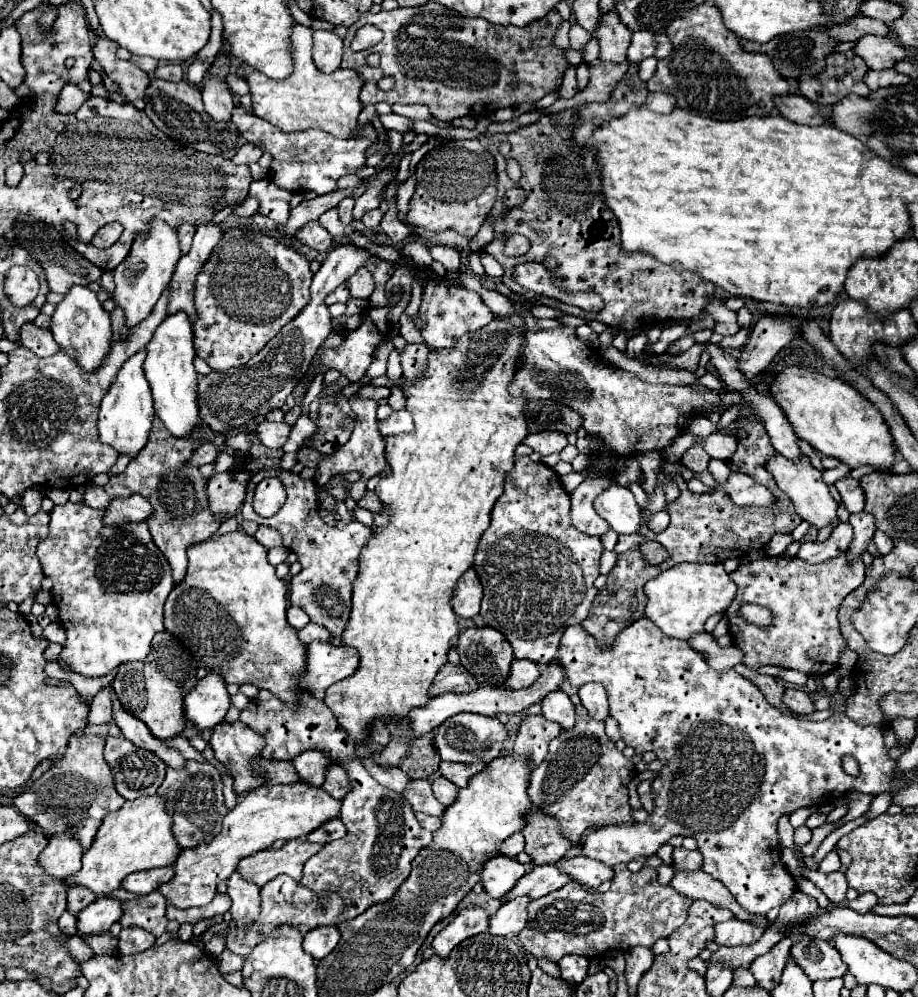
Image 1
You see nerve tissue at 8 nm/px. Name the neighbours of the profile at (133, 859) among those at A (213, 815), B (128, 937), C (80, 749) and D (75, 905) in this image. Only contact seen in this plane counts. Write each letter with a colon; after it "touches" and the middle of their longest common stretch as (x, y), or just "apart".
A: touches (170, 818)
B: apart
C: touches (100, 824)
D: touches (84, 886)

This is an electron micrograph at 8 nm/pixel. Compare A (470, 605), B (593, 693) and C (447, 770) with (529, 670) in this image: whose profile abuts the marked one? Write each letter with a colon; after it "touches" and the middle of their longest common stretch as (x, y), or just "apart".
A: apart
B: apart
C: apart

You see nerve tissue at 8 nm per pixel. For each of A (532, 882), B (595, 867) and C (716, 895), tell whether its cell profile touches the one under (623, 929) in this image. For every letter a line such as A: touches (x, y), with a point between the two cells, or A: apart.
A: touches (552, 891)
B: touches (613, 872)
C: touches (680, 893)

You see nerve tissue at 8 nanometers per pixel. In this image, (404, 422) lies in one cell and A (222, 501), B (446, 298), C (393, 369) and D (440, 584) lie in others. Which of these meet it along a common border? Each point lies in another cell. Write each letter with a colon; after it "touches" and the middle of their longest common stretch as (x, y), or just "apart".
A: apart
B: apart
C: apart
D: touches (404, 432)

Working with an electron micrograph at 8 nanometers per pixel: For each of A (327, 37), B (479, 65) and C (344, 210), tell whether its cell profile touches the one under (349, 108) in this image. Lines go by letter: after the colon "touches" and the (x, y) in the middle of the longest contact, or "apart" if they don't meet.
A: touches (314, 61)
B: touches (360, 76)
C: apart

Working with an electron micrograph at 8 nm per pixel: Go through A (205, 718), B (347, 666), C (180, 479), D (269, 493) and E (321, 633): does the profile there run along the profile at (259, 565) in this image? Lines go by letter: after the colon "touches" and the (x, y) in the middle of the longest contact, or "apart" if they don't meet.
A: touches (219, 674)
B: touches (305, 670)
C: touches (187, 559)
D: apart
E: touches (300, 640)

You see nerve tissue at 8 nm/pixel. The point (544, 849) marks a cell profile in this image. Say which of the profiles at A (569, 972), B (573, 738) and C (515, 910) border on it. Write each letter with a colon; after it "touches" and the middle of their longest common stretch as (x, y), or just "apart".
A: apart
B: touches (558, 825)
C: apart

